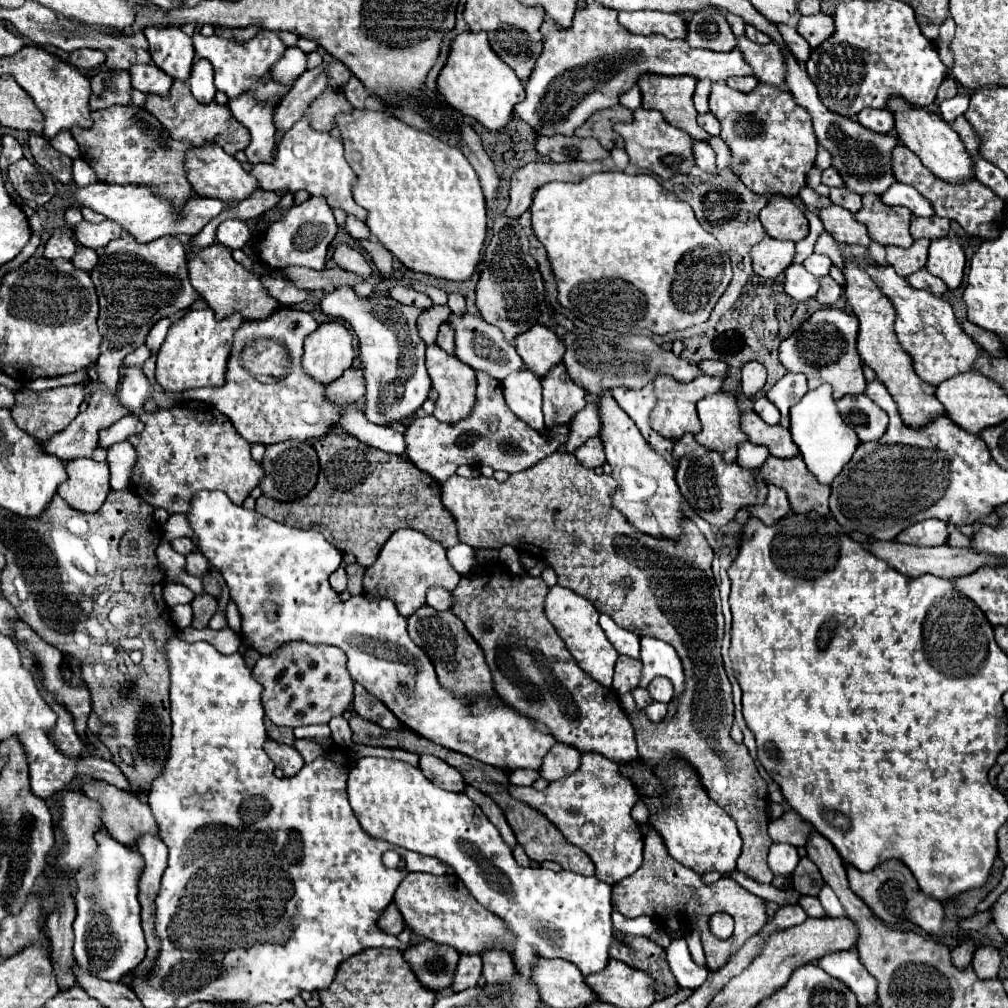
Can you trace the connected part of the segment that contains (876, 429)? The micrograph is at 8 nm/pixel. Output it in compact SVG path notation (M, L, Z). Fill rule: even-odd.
M865 394L839 398L837 410L845 422L851 422L861 442L881 438L887 430L887 414Z

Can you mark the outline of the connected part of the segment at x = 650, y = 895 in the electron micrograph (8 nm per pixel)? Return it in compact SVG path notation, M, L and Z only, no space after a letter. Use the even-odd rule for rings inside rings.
M653 828L645 836L643 864L639 866L639 870L635 874L631 874L629 878L625 878L613 886L613 902L617 904L619 912L625 918L637 918L637 916L645 914L645 916L653 918L657 922L657 926L663 926L665 914L669 908L675 908L681 914L681 918L685 918L685 914L689 912L689 924L697 924L701 928L701 942L703 942L703 950L707 956L707 968L711 972L719 970L729 960L729 956L733 956L735 950L739 950L739 946L743 946L745 940L749 936L757 934L757 930L761 930L761 926L765 926L765 922L767 922L767 910L765 910L765 902L761 898L749 894L747 890L739 890L739 886L727 876L723 876L721 880L717 880L713 884L705 884L701 880L701 874L679 864L677 860L673 860L669 856L661 836ZM715 912L727 912L735 918L735 932L731 938L719 940L709 930L709 918Z

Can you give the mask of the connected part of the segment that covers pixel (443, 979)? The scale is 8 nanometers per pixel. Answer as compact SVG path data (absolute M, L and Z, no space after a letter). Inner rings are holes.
M425 940L405 950L403 956L411 964L423 986L435 992L441 992L443 988L451 986L455 966L459 962L459 952L451 946Z

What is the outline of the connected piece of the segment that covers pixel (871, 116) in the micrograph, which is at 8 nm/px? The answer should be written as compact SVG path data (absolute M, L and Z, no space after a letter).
M865 108L857 114L857 120L861 126L869 128L871 132L877 132L877 134L887 134L895 120L893 120L893 114L889 110L875 110L875 108Z

